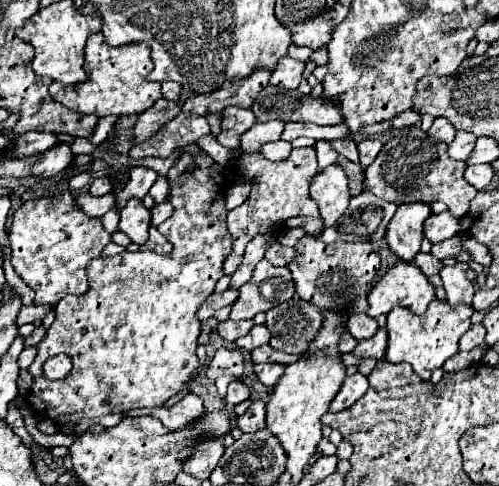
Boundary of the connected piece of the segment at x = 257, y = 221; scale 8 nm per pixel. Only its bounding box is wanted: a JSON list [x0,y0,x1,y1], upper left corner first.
[224,148,318,274]

